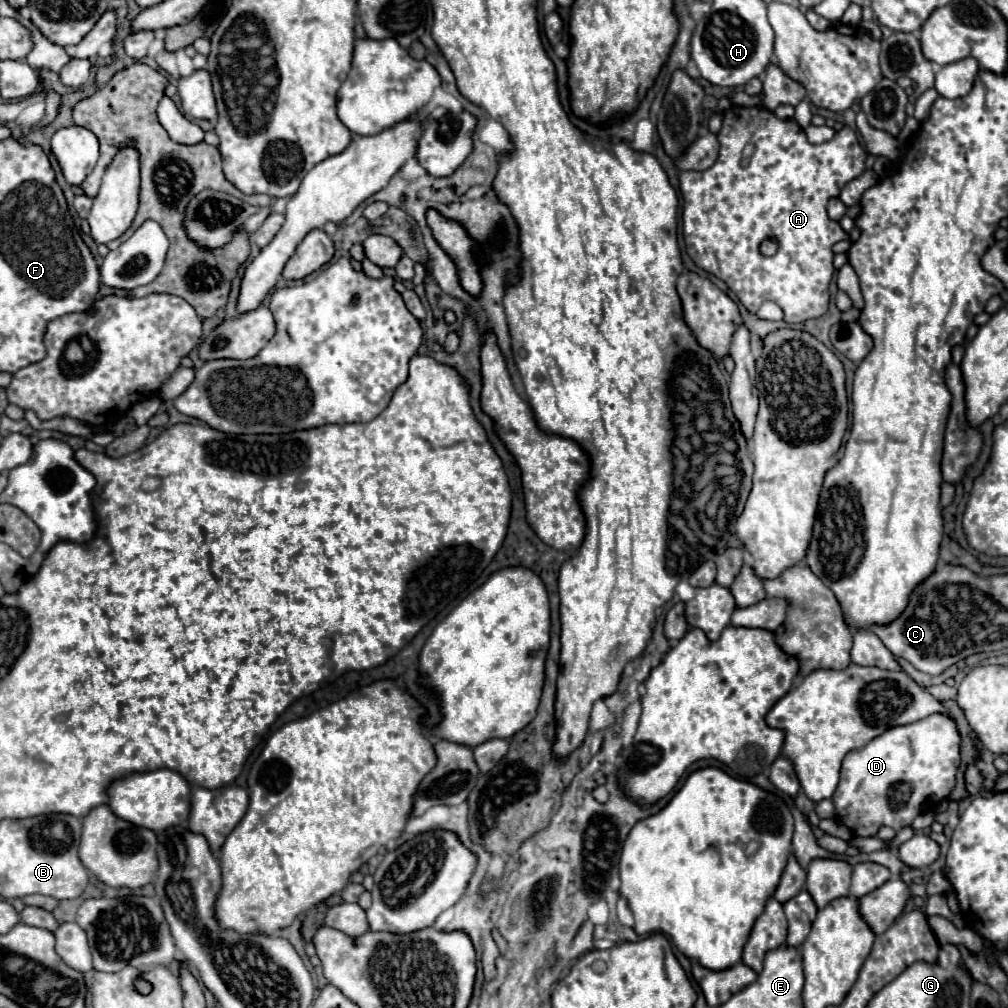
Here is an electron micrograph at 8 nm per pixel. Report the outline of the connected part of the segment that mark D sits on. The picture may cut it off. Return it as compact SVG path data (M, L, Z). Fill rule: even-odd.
M937 713L917 723L887 729L863 749L845 755L841 779L831 797L839 821L859 837L873 837L877 835L879 827L885 825L893 827L895 831L911 825L921 809L933 809L933 805L949 797L961 763L959 755L959 731L955 721L945 715ZM903 783L907 787L905 795Z

